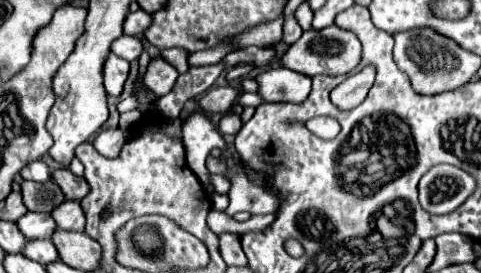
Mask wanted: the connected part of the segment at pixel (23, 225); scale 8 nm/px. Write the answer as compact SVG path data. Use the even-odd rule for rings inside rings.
M26 212L18 220L18 228L20 228L20 232L28 240L44 240L44 238L50 238L54 234L56 222L52 220L50 214L44 214L44 212Z

